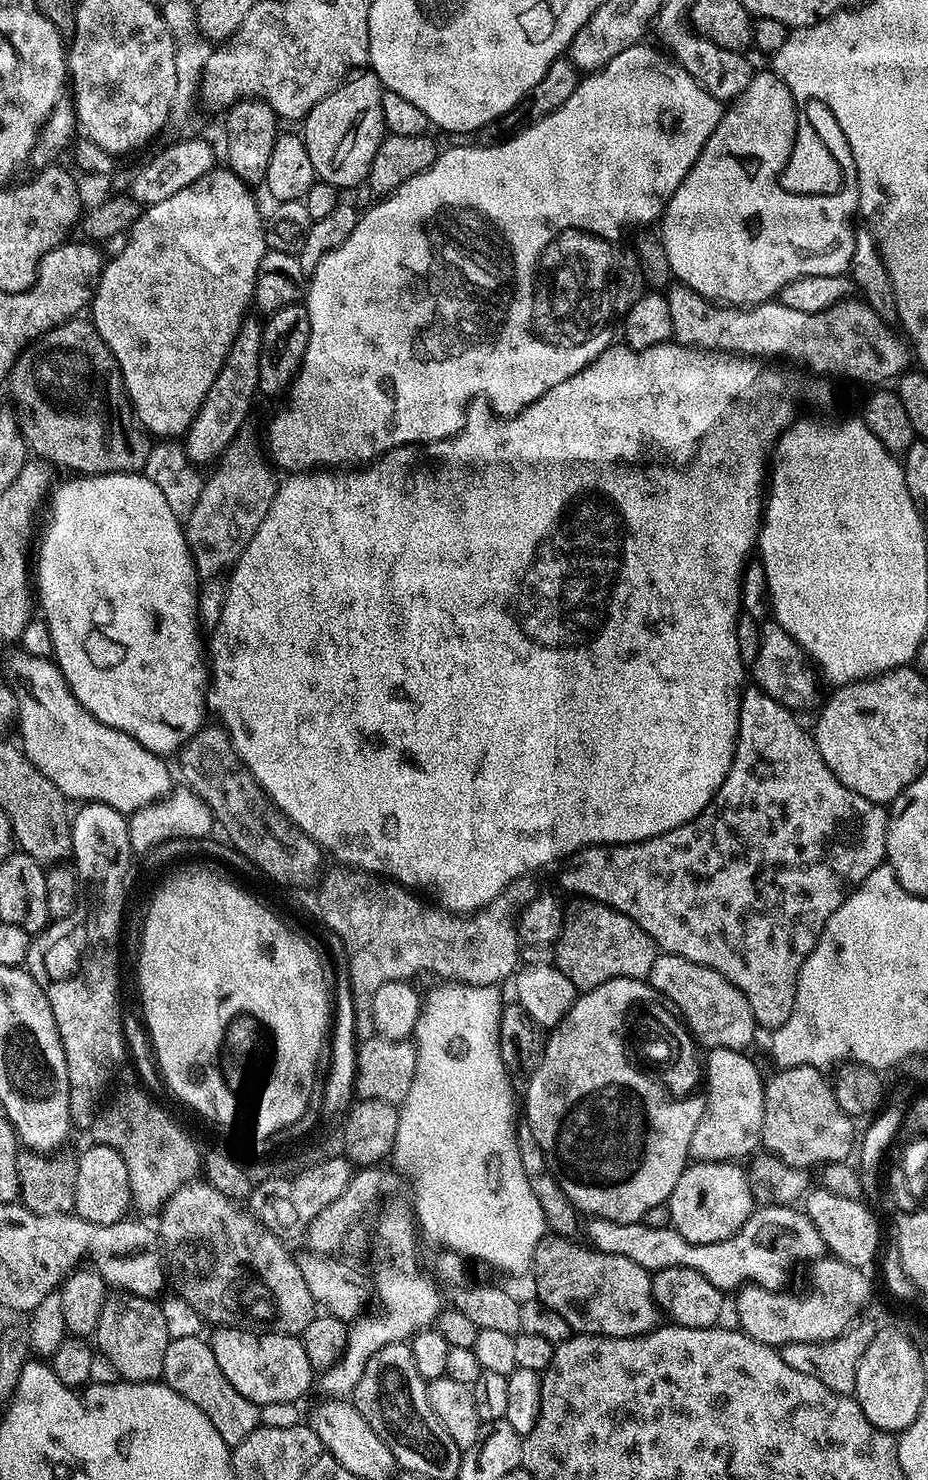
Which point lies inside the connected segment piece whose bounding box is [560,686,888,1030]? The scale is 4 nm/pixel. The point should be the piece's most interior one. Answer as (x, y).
(746, 887)

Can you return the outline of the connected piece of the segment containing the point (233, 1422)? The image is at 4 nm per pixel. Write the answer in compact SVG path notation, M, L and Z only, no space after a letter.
M203 1335L187 1336L177 1340L169 1339L166 1354L162 1357L162 1380L163 1383L170 1386L170 1390L182 1394L182 1398L186 1398L186 1402L194 1402L194 1406L198 1406L198 1410L202 1410L202 1414L206 1414L206 1418L210 1418L214 1430L218 1430L218 1434L222 1434L222 1442L226 1442L229 1449L237 1448L254 1429L261 1427L260 1405L250 1402L250 1398L238 1394L238 1390L234 1390L234 1386L230 1386L226 1374L222 1374L222 1369L218 1366L218 1358L214 1358L211 1343Z

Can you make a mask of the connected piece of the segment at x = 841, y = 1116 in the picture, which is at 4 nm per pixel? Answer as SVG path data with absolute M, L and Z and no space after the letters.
M794 1066L793 1068L781 1068L775 1073L777 1076L768 1076L764 1085L764 1117L762 1118L762 1134L760 1135L763 1147L769 1153L776 1156L782 1162L788 1164L792 1168L800 1168L805 1170L812 1170L812 1167L823 1166L825 1164L834 1164L840 1161L847 1161L848 1155L853 1155L854 1140L852 1144L852 1124L854 1124L853 1117L847 1116L844 1111L838 1106L836 1095L832 1089L829 1077L821 1069L811 1068L810 1066Z

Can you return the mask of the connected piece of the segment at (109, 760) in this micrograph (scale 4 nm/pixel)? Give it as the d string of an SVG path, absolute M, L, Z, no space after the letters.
M23 650L17 651L17 653L17 656L12 656L8 660L8 673L6 673L6 679L8 683L12 685L12 693L16 699L15 719L18 721L18 724L20 720L20 740L18 739L18 744L24 755L27 756L28 761L30 761L42 775L46 778L50 778L50 782L54 782L54 786L58 786L58 790L62 795L72 802L95 802L98 804L105 804L119 812L131 814L137 812L142 806L150 806L155 800L161 800L163 796L167 796L169 792L173 791L173 769L171 772L171 770L160 761L163 759L161 759L157 753L146 750L146 746L142 746L137 740L130 738L130 734L126 734L122 730L114 730L114 726L106 726L102 722L98 722L98 718L94 718L94 714L90 714L86 711L78 702L78 698L74 698L74 694L70 690L66 678L60 672L60 668L55 662L49 659L49 657L32 656Z

